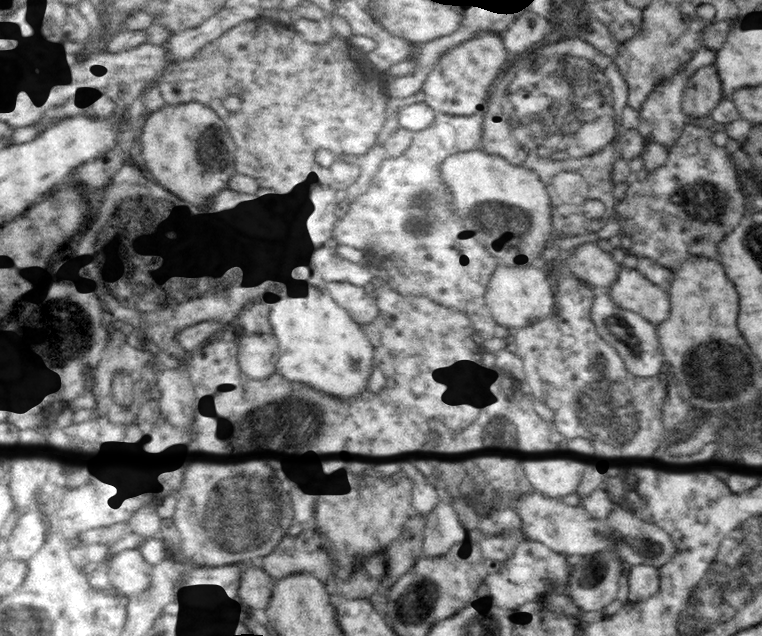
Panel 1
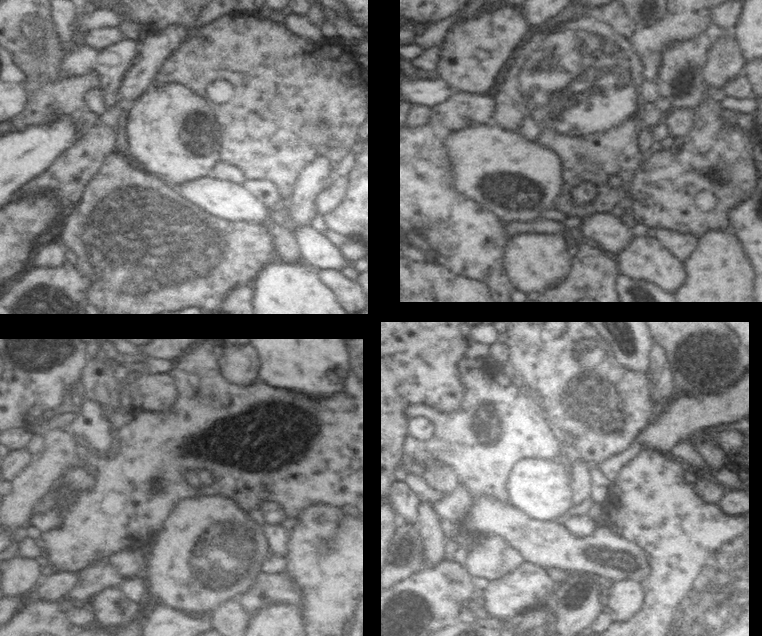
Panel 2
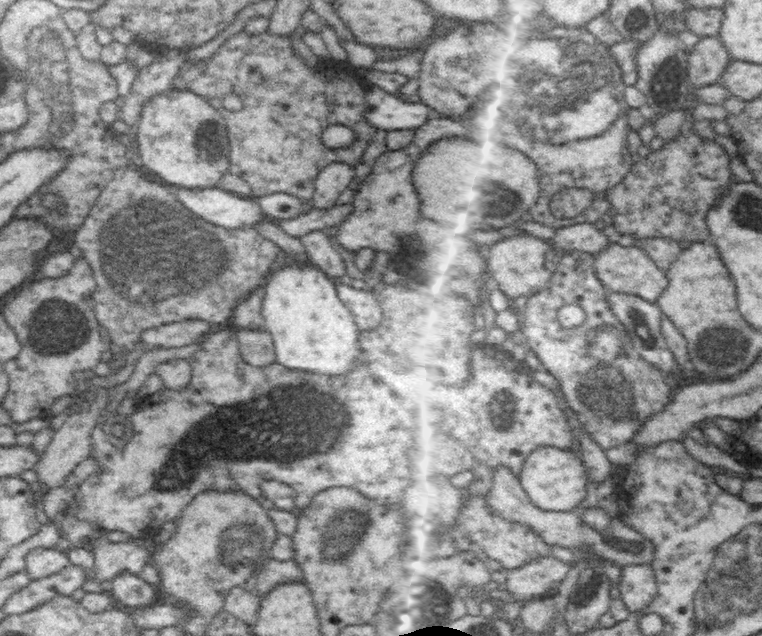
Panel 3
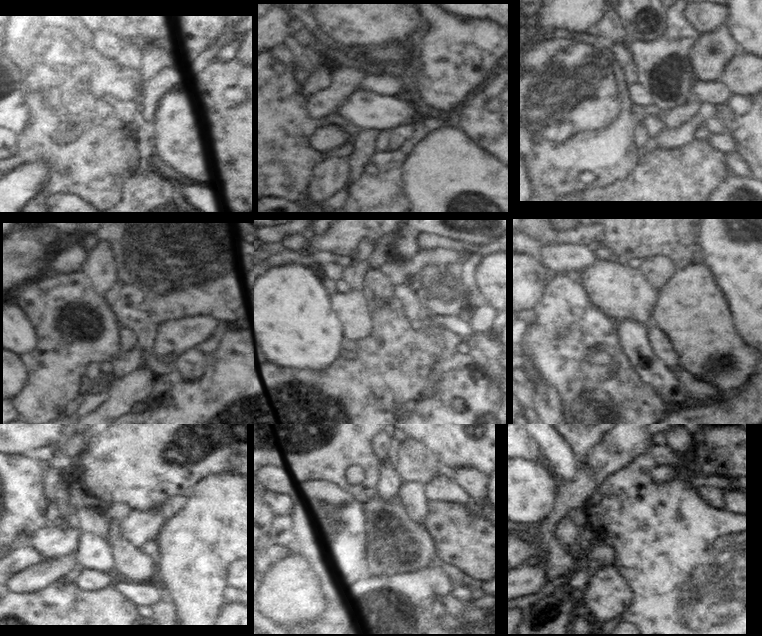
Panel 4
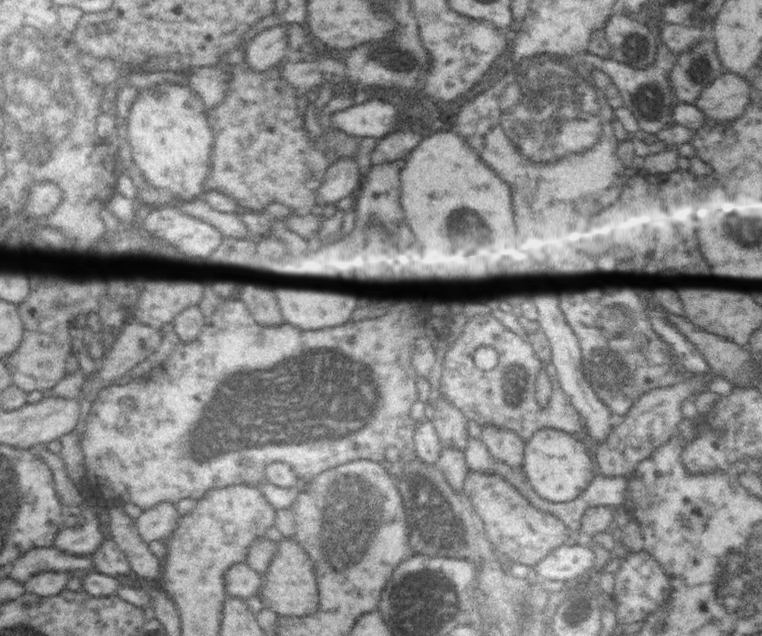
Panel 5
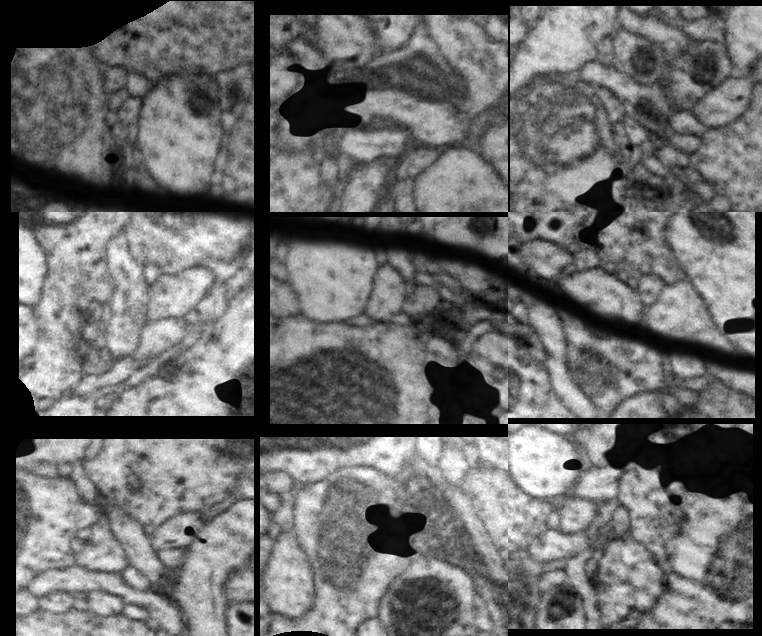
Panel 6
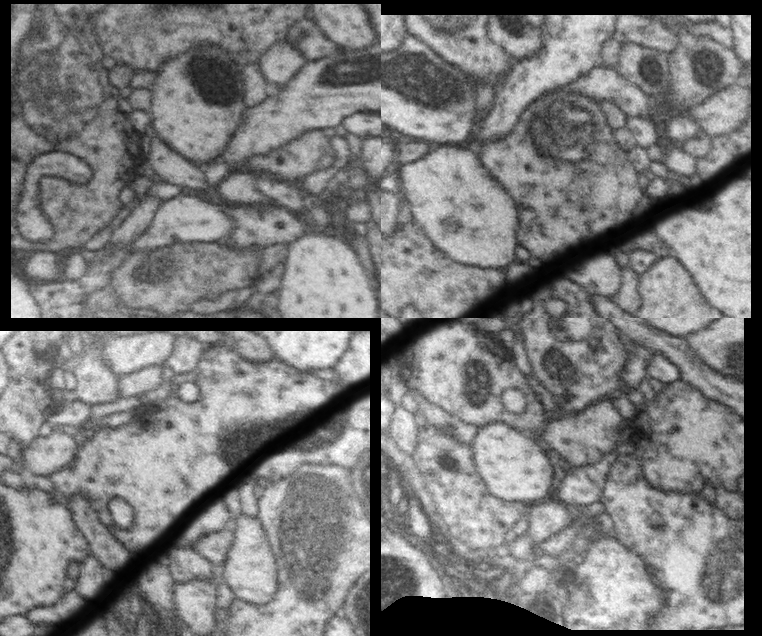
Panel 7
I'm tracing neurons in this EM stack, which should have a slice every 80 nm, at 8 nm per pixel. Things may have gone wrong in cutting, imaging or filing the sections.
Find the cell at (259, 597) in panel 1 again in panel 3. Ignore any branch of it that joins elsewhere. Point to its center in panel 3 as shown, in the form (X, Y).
(244, 604)

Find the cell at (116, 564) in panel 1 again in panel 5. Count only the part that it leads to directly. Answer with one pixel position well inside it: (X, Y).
(140, 558)

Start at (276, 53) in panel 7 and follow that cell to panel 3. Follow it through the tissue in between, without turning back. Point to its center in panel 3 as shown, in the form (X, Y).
(291, 6)

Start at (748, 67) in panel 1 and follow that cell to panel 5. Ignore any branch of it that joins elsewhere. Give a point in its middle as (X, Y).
(748, 23)

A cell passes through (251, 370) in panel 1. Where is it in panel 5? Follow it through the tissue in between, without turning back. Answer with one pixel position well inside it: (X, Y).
(263, 306)

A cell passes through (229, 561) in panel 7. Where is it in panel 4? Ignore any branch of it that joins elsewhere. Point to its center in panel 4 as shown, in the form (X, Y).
(290, 594)

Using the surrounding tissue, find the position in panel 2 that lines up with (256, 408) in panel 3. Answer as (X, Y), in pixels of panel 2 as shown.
(239, 421)

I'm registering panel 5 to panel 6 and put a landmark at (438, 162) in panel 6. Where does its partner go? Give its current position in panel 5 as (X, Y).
(420, 142)

